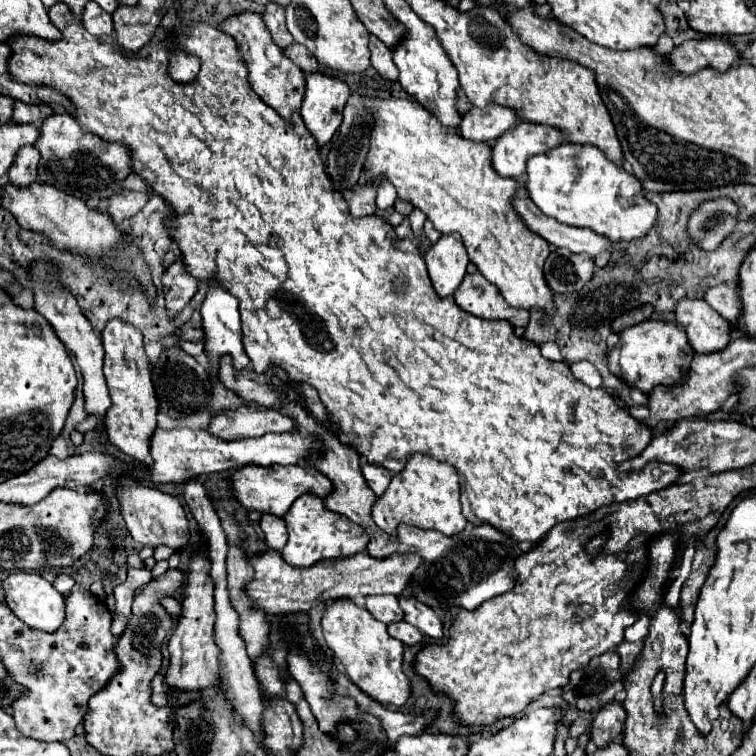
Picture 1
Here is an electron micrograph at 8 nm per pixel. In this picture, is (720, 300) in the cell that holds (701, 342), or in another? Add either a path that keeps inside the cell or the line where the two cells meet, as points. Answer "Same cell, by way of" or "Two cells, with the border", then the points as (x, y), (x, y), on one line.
Two cells, with the border (704, 298), (704, 301), (712, 309), (715, 309), (734, 327)

